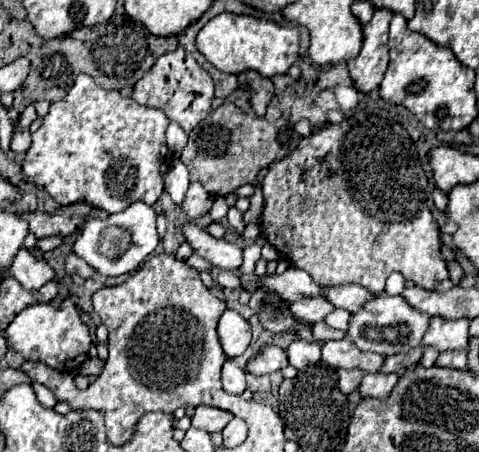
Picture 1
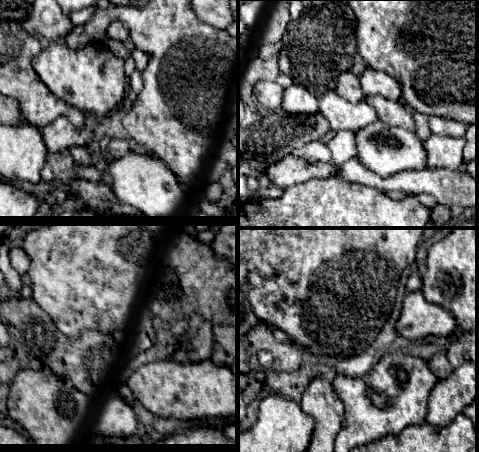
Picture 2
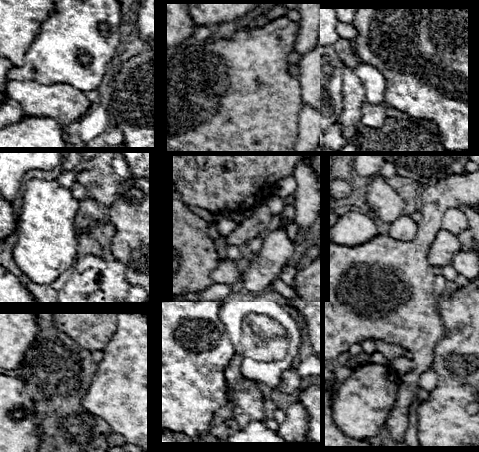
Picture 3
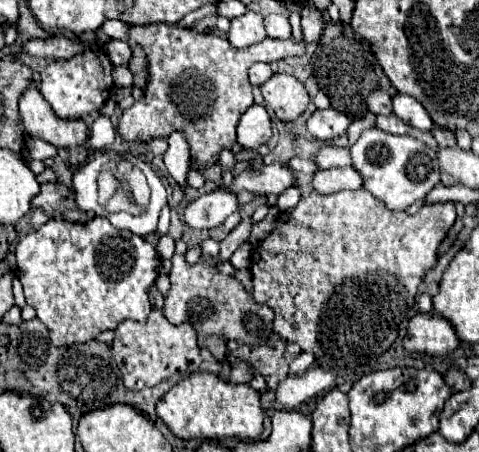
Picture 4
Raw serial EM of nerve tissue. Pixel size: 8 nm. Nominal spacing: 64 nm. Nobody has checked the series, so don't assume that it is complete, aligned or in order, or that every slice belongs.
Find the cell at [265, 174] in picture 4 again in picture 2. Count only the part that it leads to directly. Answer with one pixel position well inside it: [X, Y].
[291, 171]

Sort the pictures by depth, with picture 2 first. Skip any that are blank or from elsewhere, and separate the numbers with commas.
2, 1, 3, 4

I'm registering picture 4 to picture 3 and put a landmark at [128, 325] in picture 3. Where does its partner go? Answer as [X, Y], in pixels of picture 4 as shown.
[139, 311]

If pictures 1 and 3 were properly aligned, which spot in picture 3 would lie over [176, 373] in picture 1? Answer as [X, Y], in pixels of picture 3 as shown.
[399, 285]

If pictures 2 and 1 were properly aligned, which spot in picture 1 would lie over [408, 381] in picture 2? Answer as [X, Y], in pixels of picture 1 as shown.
[450, 109]

